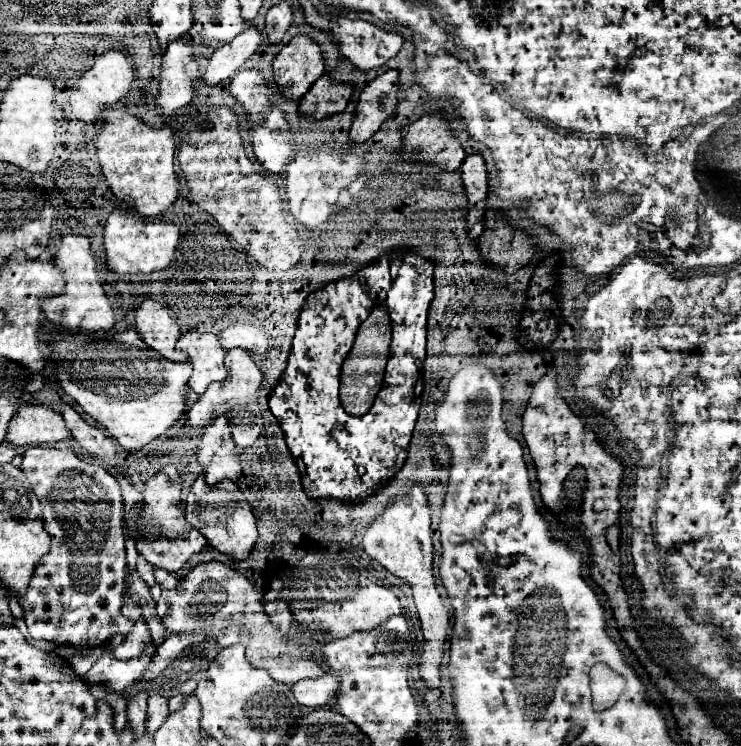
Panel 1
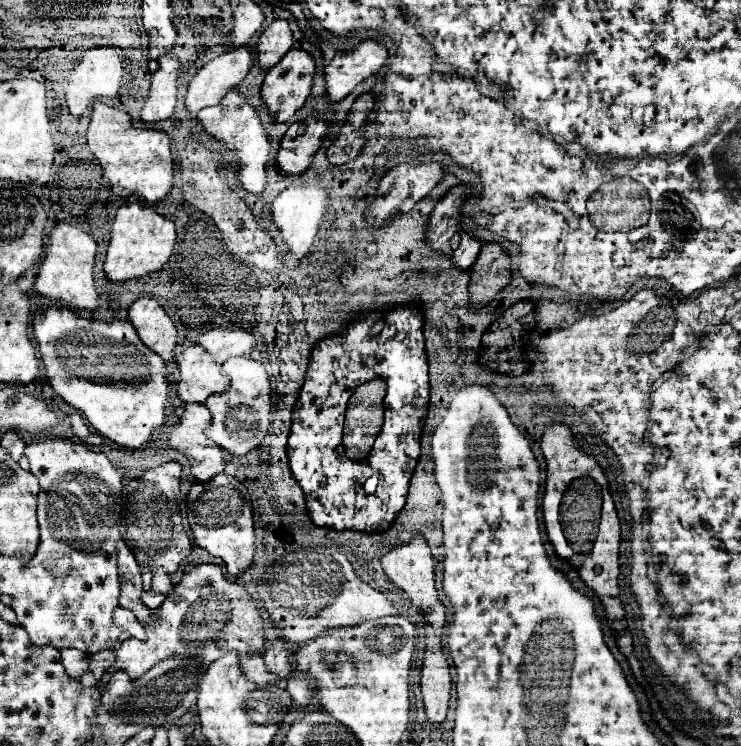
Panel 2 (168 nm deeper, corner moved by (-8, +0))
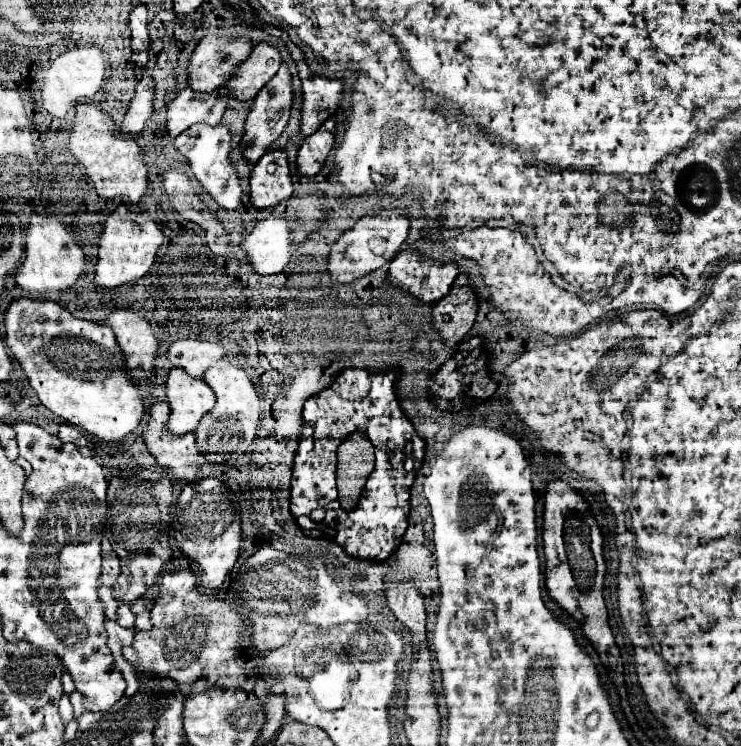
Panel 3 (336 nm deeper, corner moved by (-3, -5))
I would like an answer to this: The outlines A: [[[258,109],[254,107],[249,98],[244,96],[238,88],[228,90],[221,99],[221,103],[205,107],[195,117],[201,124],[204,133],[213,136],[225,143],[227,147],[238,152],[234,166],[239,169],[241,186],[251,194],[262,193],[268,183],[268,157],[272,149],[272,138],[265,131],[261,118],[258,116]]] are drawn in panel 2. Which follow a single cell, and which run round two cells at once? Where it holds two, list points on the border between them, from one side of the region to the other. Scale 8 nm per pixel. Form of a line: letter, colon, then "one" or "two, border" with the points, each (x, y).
A: one

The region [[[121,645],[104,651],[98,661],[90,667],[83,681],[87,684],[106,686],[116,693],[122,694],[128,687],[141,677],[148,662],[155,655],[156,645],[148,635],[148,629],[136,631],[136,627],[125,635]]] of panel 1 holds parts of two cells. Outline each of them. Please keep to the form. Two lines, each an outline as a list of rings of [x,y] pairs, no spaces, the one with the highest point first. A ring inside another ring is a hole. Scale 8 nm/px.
[[[136,627],[125,635],[126,638],[121,645],[111,648],[110,652],[114,657],[125,660],[126,658],[135,658],[143,652],[143,646],[153,644],[152,638],[148,635],[148,629],[140,629],[136,631]]]
[[[146,644],[141,655],[125,660],[114,657],[110,651],[104,651],[98,661],[90,667],[87,675],[83,676],[83,681],[87,684],[105,685],[106,688],[122,694],[124,688],[141,677],[148,662],[155,655],[155,650],[155,644]]]

